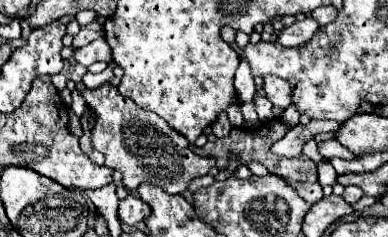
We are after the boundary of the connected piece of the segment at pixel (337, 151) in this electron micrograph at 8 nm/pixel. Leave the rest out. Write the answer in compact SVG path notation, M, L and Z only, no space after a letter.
M331 138L331 140L327 140L327 142L321 142L319 144L319 152L321 152L321 156L325 158L325 160L331 160L331 158L347 158L347 160L353 160L355 158L355 154L353 152L349 152L337 138Z

